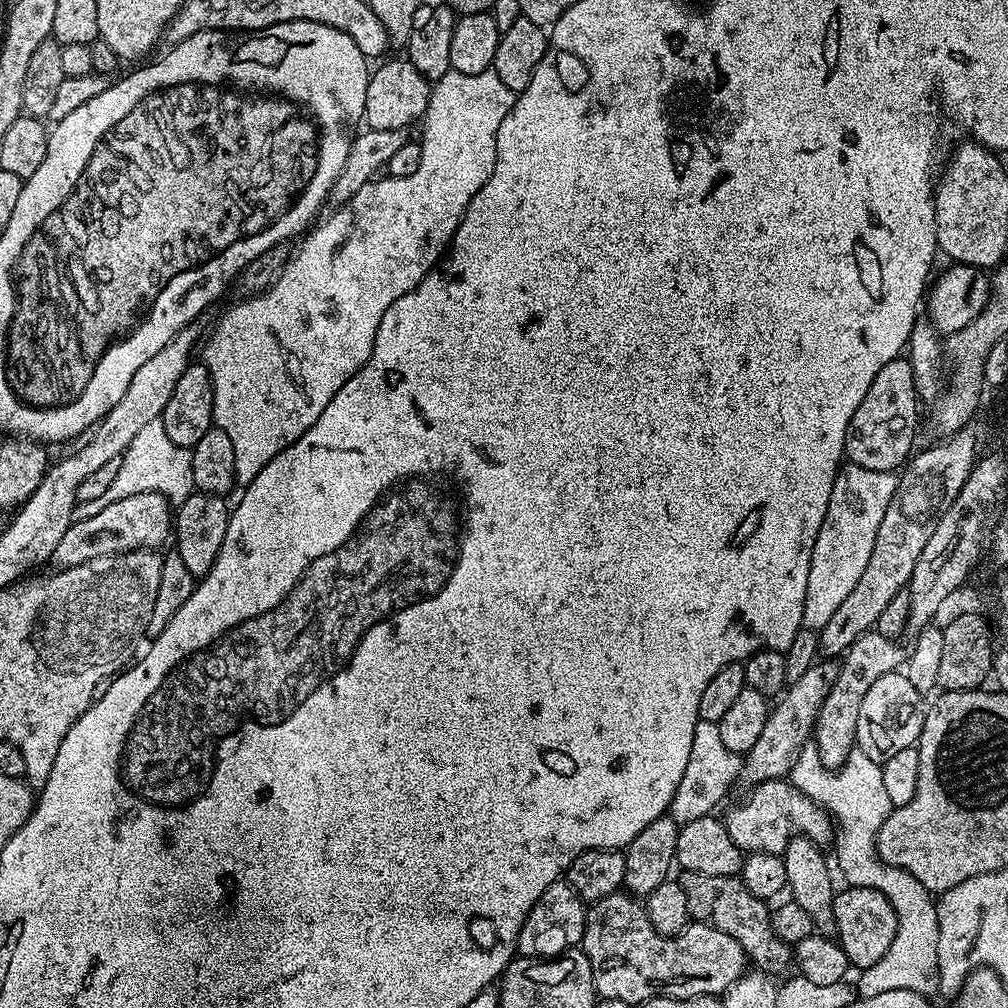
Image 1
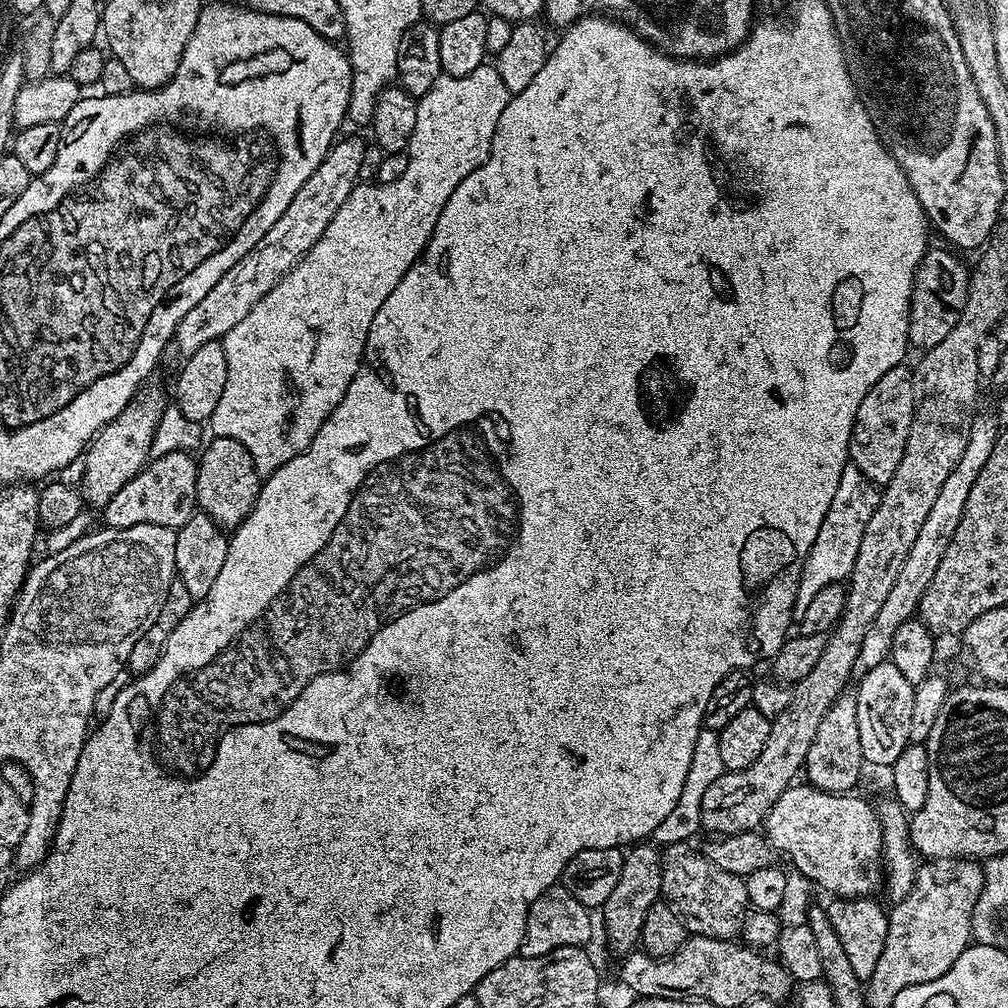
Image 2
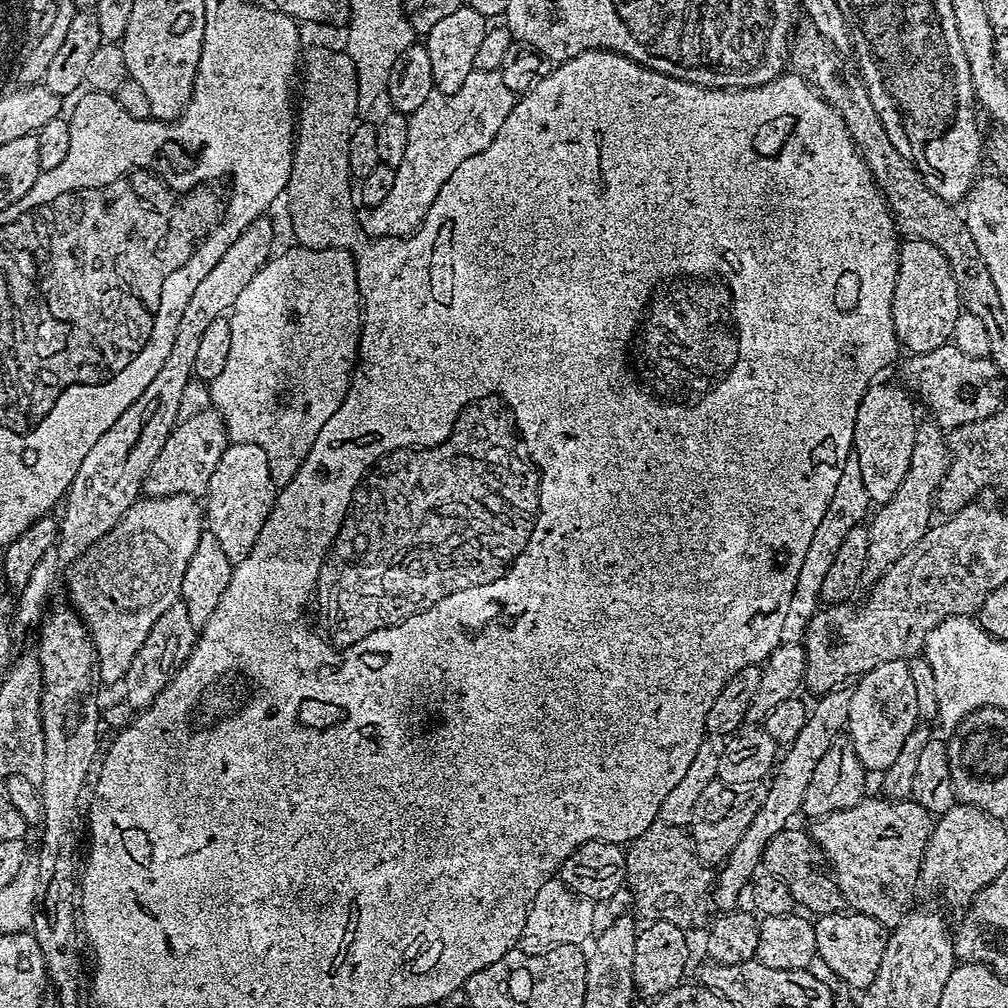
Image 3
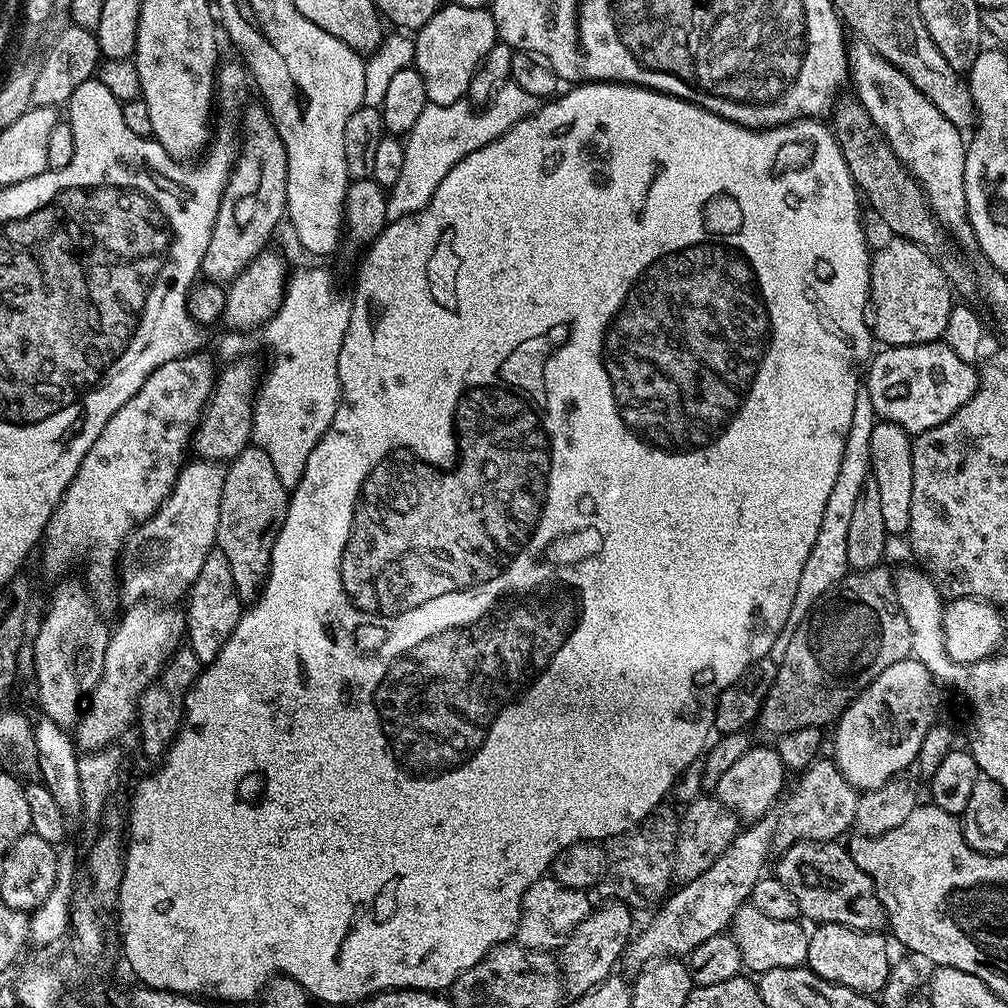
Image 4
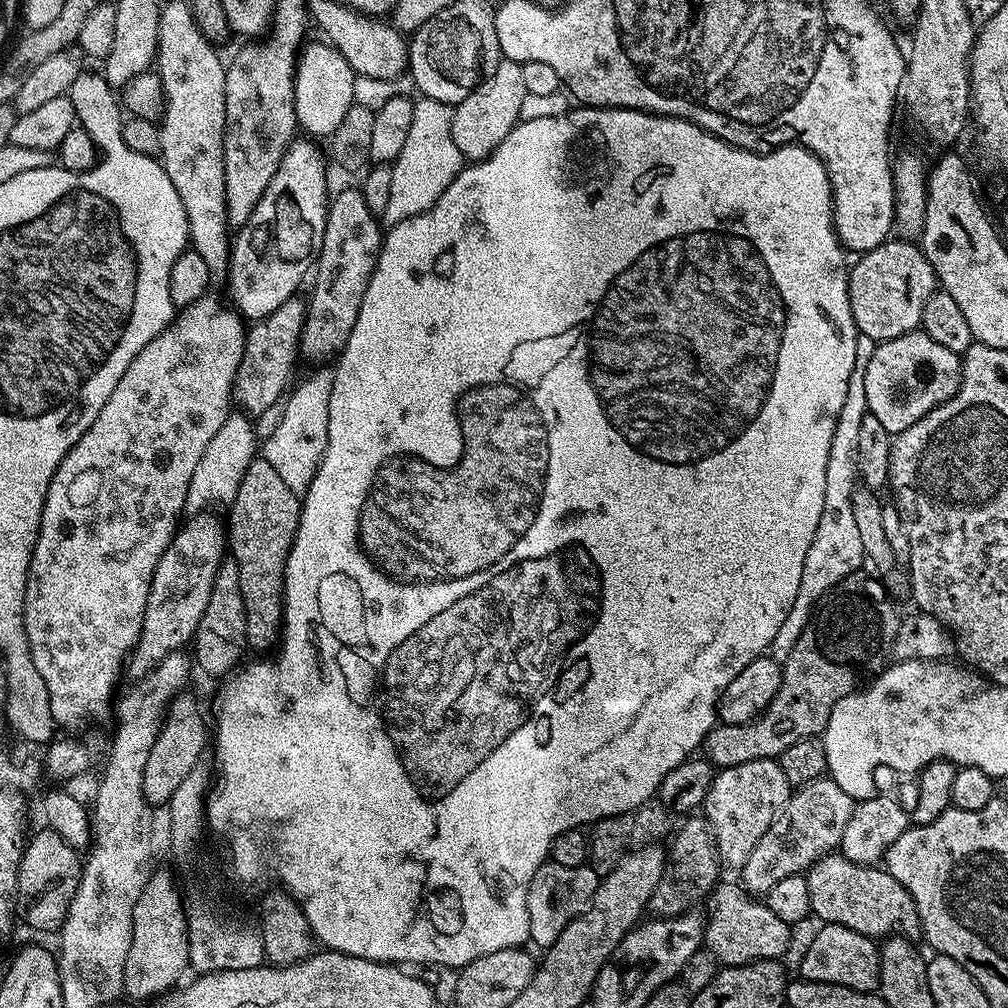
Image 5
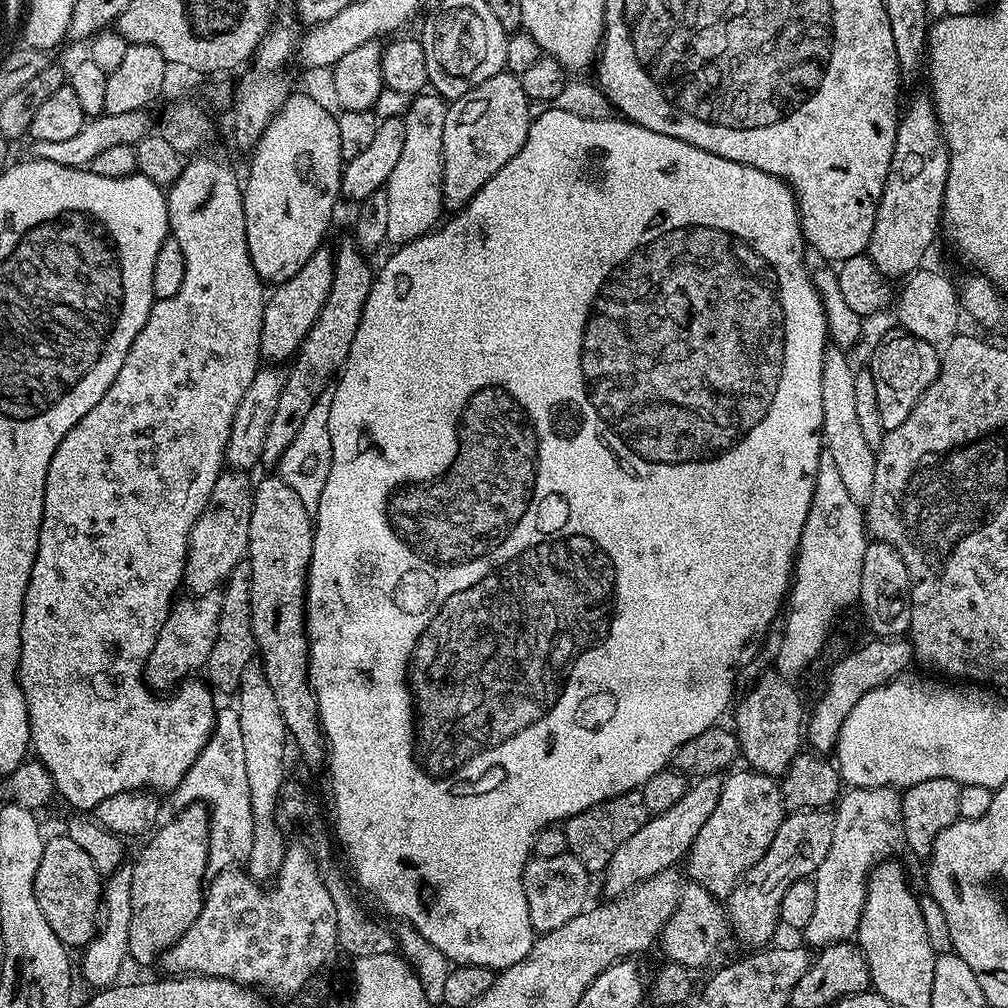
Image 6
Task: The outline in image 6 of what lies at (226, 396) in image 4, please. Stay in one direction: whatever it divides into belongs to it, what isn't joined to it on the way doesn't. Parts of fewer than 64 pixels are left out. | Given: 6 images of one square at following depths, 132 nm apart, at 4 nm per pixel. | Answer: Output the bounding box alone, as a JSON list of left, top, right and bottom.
[260,246,333,361]

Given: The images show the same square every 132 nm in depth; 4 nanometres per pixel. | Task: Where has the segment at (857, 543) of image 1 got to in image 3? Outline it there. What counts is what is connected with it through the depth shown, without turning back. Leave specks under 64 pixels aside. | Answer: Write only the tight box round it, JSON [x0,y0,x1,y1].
[782,456,870,644]

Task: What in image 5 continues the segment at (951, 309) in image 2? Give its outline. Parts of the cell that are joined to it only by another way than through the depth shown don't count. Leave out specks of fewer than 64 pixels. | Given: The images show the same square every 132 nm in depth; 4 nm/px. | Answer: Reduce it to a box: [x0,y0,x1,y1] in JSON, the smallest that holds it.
[848,238,938,342]

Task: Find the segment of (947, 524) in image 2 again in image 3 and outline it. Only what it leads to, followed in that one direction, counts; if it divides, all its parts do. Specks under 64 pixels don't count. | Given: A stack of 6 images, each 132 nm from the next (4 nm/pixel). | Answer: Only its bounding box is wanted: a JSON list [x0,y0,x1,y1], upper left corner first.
[711,686,852,912]

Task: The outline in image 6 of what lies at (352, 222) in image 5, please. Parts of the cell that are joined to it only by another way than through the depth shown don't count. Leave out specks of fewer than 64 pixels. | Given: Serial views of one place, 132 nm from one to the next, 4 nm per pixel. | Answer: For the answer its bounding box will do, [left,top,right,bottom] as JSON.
[260,242,374,470]

